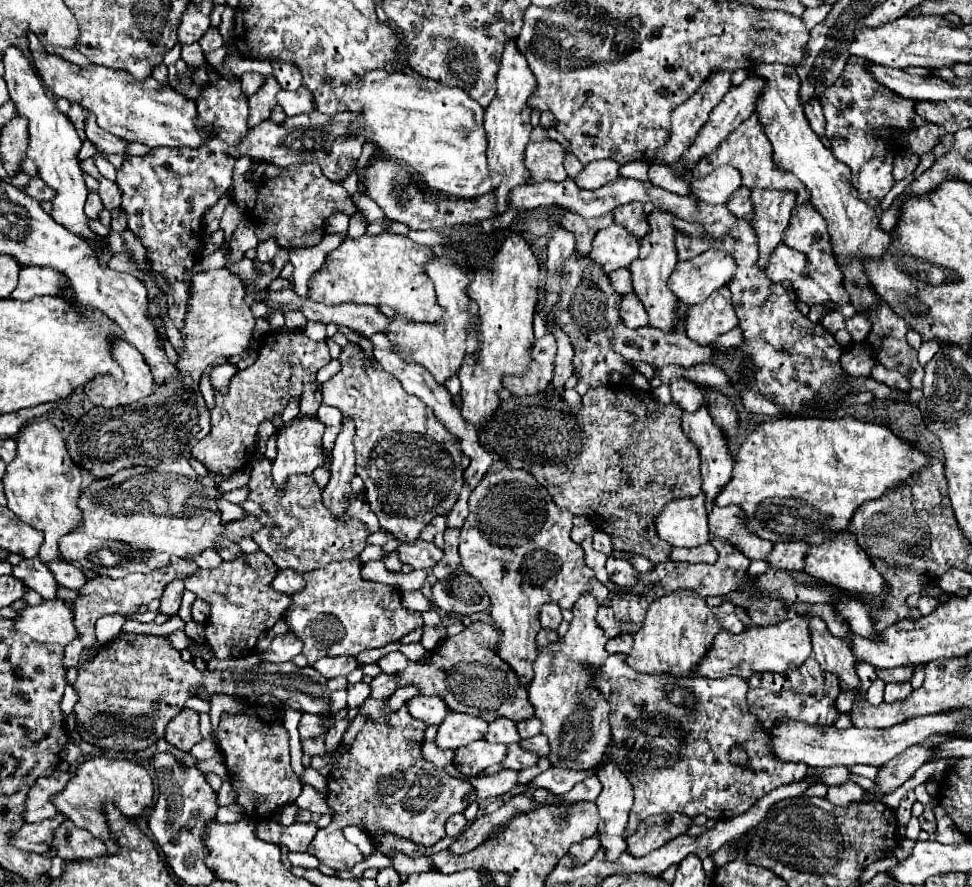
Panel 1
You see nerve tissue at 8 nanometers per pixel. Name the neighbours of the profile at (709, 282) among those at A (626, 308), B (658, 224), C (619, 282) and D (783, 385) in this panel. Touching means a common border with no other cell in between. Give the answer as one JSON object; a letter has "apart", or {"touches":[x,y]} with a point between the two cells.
{"A":"apart","B":{"touches":[667,283]},"C":"apart","D":{"touches":[716,250]}}

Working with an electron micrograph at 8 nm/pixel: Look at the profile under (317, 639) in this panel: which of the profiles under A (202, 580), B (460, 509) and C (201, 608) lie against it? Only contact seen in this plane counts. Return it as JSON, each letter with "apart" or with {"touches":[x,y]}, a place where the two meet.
{"A":{"touches":[286,606]},"B":"apart","C":"apart"}

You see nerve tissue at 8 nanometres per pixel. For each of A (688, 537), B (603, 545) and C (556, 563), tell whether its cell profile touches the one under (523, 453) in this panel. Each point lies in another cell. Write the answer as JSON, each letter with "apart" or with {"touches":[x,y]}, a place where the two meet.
{"A":{"touches":[661,511]},"B":{"touches":[609,537]},"C":{"touches":[543,487]}}

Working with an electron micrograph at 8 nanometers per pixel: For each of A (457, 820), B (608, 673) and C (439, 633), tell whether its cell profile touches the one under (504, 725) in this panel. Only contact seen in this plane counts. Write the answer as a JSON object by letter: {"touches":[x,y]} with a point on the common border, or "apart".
{"A":"apart","B":"apart","C":"apart"}

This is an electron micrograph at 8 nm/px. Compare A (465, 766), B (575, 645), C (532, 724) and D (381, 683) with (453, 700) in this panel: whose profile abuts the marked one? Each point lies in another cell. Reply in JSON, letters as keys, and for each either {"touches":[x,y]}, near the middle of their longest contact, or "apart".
{"A":"apart","B":{"touches":[530,703]},"C":{"touches":[524,719]},"D":{"touches":[397,680]}}

